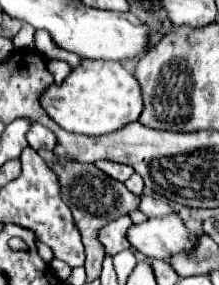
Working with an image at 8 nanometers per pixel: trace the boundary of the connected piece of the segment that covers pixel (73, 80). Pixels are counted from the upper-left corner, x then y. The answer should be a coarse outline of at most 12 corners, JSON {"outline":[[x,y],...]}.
{"outline":[[82,60],[40,96],[64,130],[136,122],[142,90],[120,62]]}

